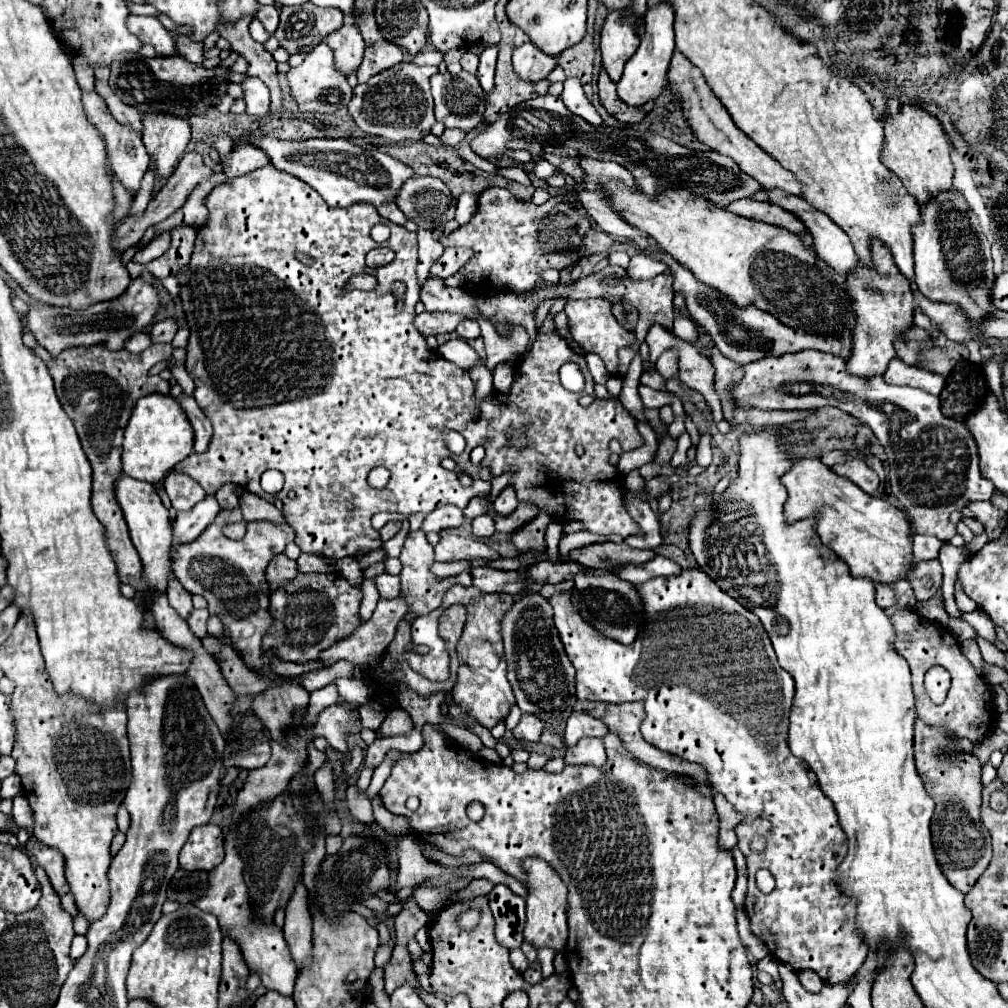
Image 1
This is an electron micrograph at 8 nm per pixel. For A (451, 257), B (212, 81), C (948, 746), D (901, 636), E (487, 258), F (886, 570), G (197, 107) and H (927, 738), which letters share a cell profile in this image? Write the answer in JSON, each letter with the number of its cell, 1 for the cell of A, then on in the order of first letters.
{"A":1,"B":2,"C":3,"D":4,"E":5,"F":6,"G":2,"H":3}

